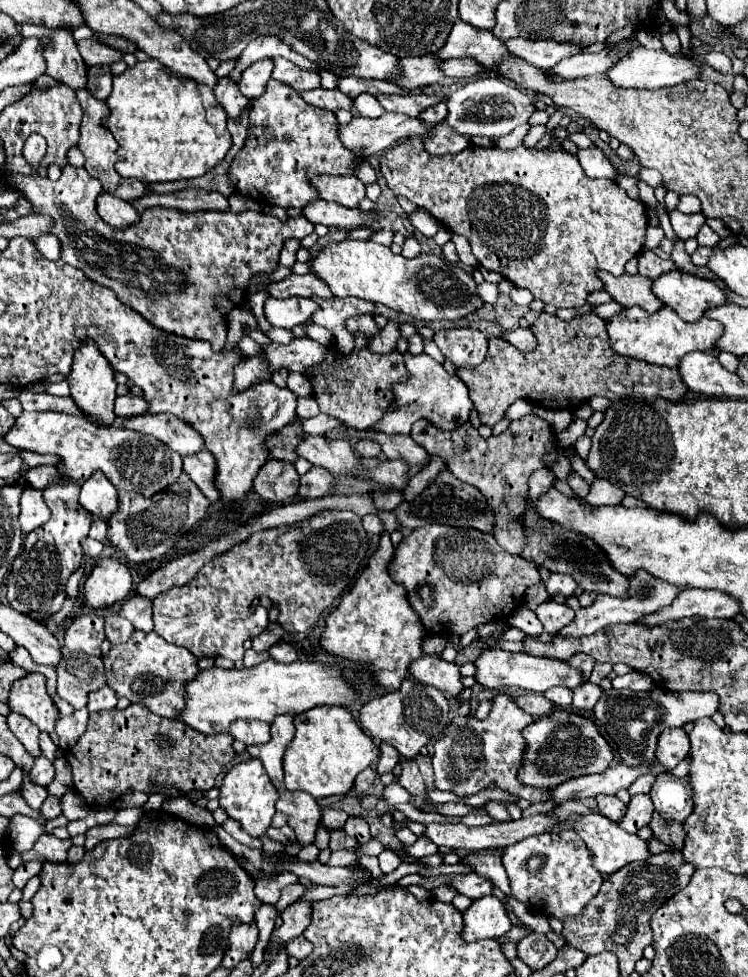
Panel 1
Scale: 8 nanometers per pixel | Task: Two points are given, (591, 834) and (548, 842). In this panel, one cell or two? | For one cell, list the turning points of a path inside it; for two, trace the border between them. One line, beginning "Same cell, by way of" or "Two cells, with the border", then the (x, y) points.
Two cells, with the border (573, 828), (574, 832), (581, 836), (581, 839), (587, 844), (589, 851), (593, 854), (593, 865), (604, 876)

